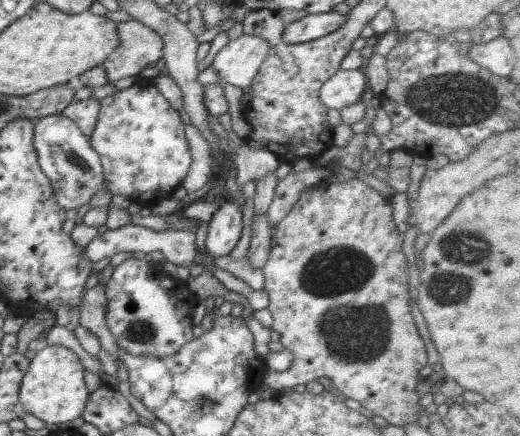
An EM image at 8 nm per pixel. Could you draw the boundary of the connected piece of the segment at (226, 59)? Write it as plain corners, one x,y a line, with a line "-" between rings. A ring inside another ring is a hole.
242,34
218,51
211,66
224,83
250,87
270,48
269,41
264,38

